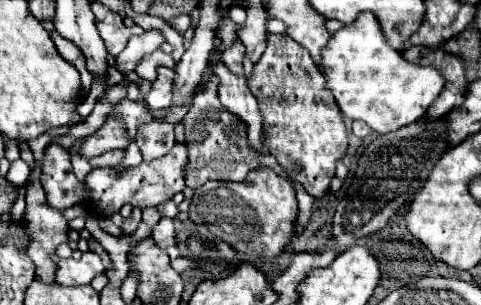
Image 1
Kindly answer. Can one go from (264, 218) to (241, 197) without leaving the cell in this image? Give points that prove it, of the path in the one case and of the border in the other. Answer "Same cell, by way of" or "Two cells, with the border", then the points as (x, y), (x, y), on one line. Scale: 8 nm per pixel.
Same cell, by way of (249, 213)

